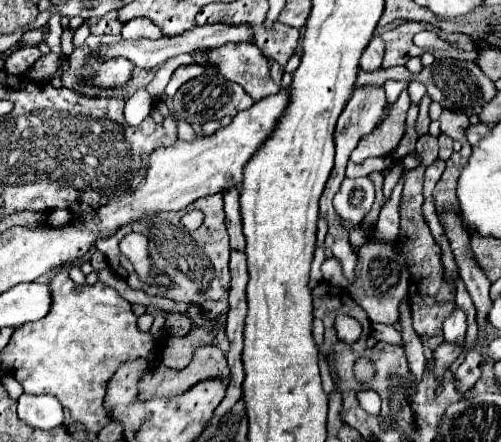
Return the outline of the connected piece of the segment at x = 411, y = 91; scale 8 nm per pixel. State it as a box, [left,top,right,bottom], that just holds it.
[407,82,425,104]

